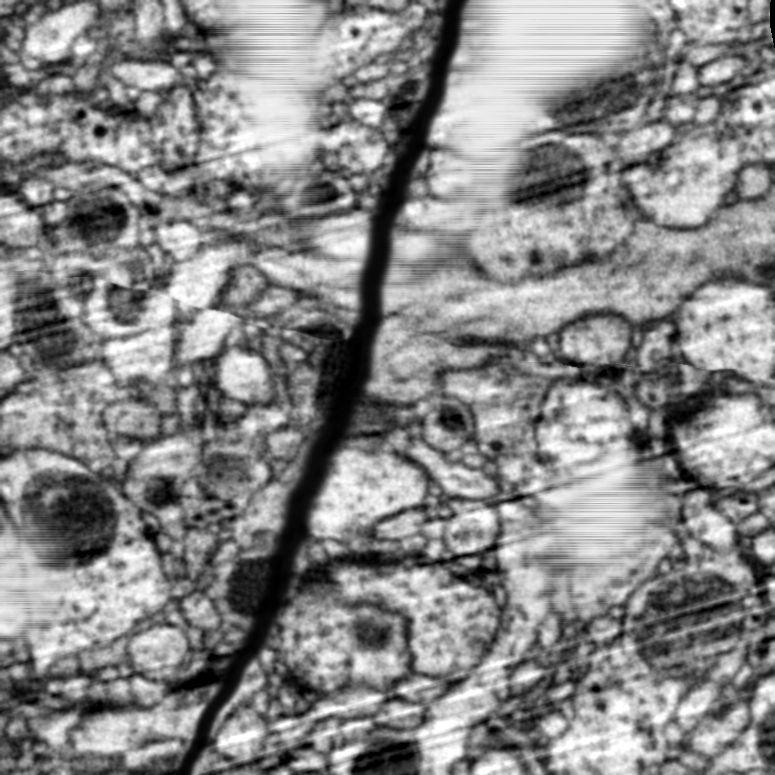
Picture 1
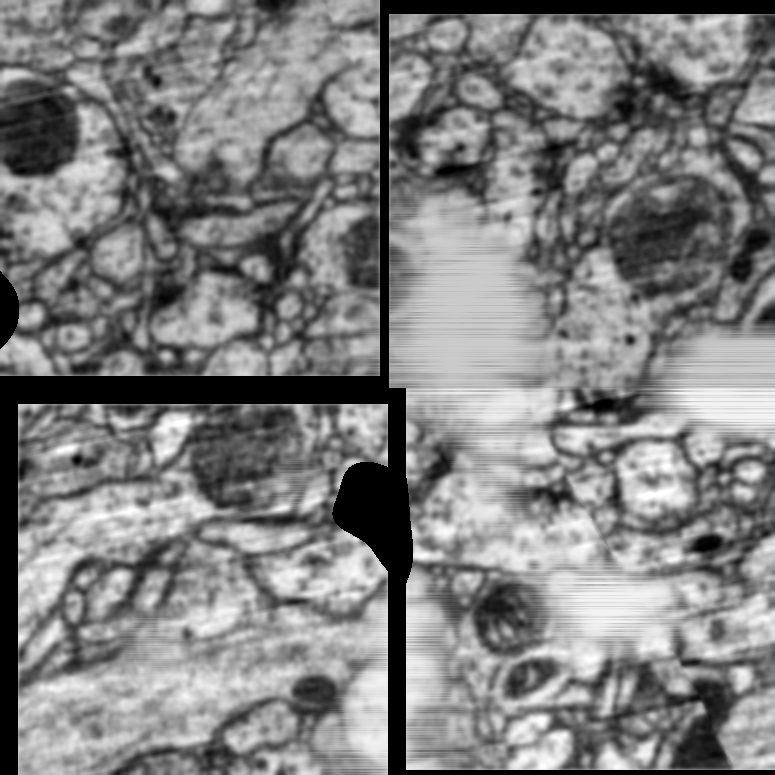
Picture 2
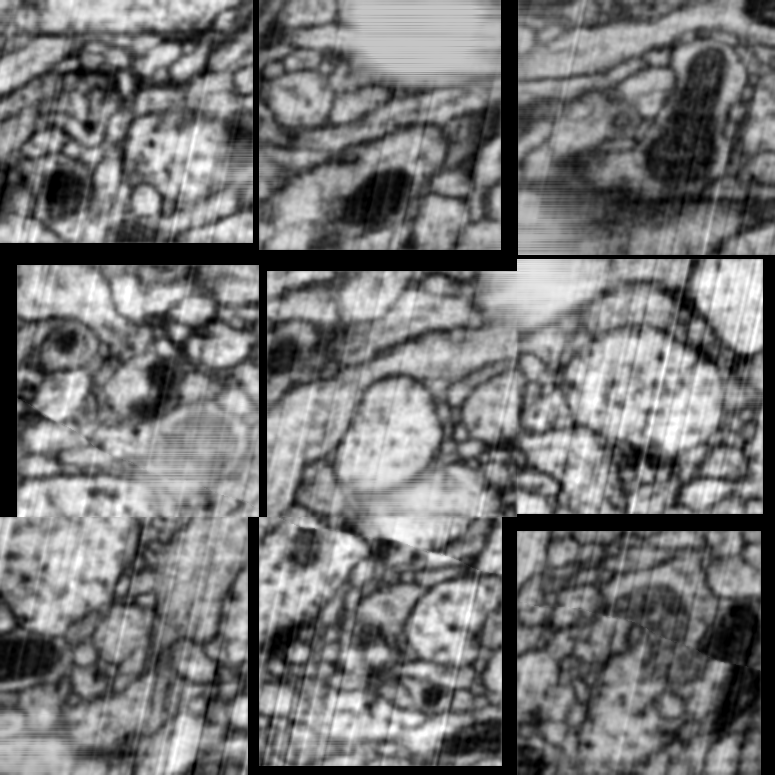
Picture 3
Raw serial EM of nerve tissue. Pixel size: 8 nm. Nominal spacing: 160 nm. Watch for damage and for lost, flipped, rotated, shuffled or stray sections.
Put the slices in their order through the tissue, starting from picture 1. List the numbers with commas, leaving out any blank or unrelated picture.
1, 2, 3

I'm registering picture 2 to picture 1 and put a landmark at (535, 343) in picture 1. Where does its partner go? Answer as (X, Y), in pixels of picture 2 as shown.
(192, 738)

